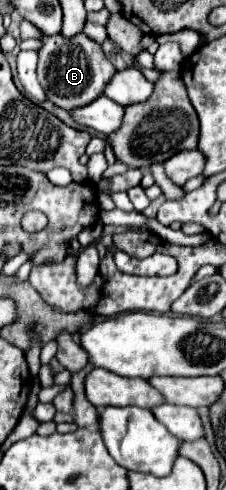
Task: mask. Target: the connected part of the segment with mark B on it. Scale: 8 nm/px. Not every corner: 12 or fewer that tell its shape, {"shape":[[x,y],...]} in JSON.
{"shape":[[43,36],[37,76],[55,106],[71,110],[103,94],[115,74],[99,44]]}

